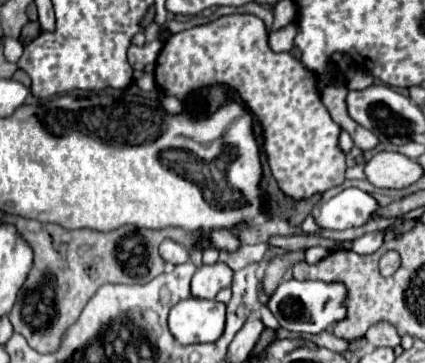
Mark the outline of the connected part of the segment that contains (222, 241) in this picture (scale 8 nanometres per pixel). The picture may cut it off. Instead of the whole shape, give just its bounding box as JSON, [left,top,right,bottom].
[208,229,240,251]

